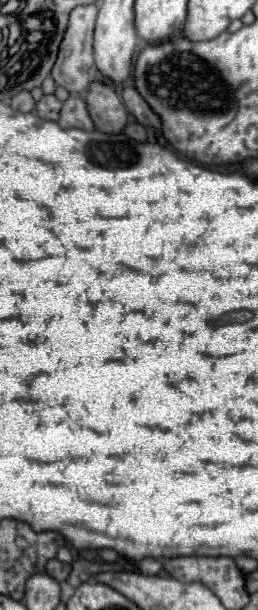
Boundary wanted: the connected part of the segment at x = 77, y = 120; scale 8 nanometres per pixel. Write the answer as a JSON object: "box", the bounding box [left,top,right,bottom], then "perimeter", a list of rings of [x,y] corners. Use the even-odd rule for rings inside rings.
{"box":[59,95,93,131],"perimeter":[[[71,95],[61,109],[61,117],[59,117],[59,125],[63,129],[85,129],[85,131],[93,131],[93,121],[89,117],[85,99],[81,95]]]}

